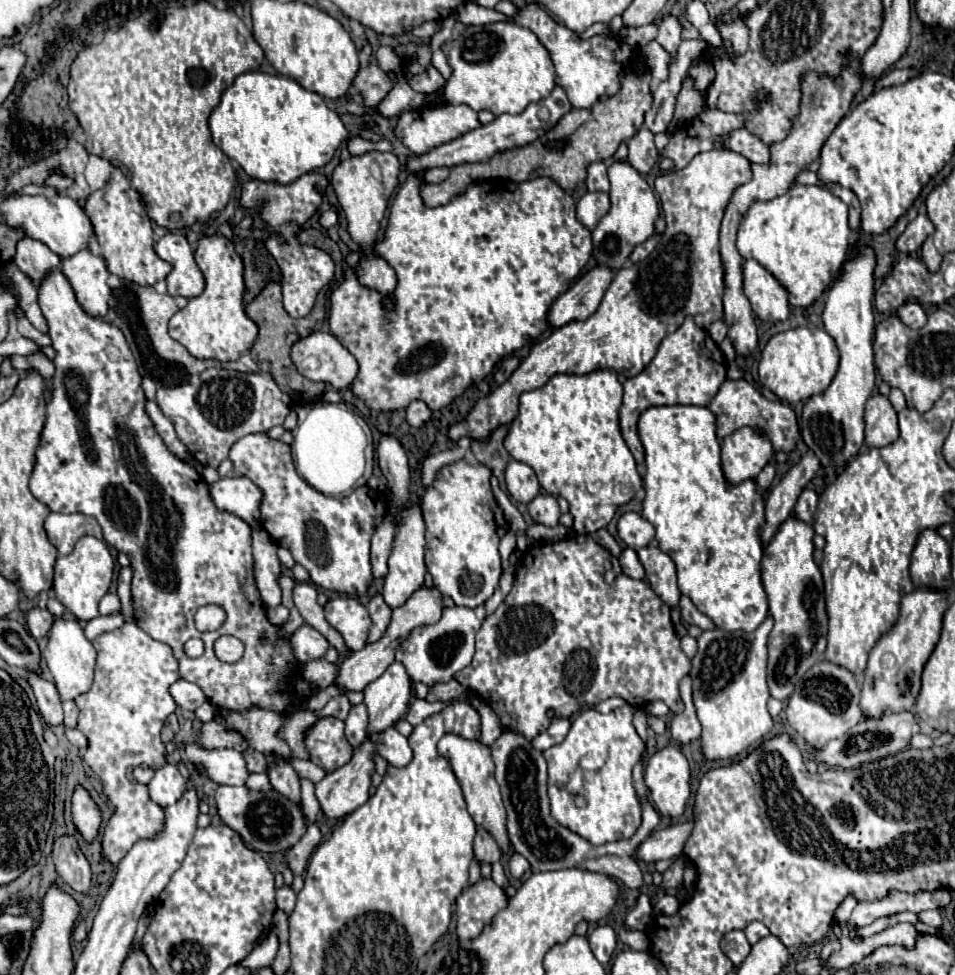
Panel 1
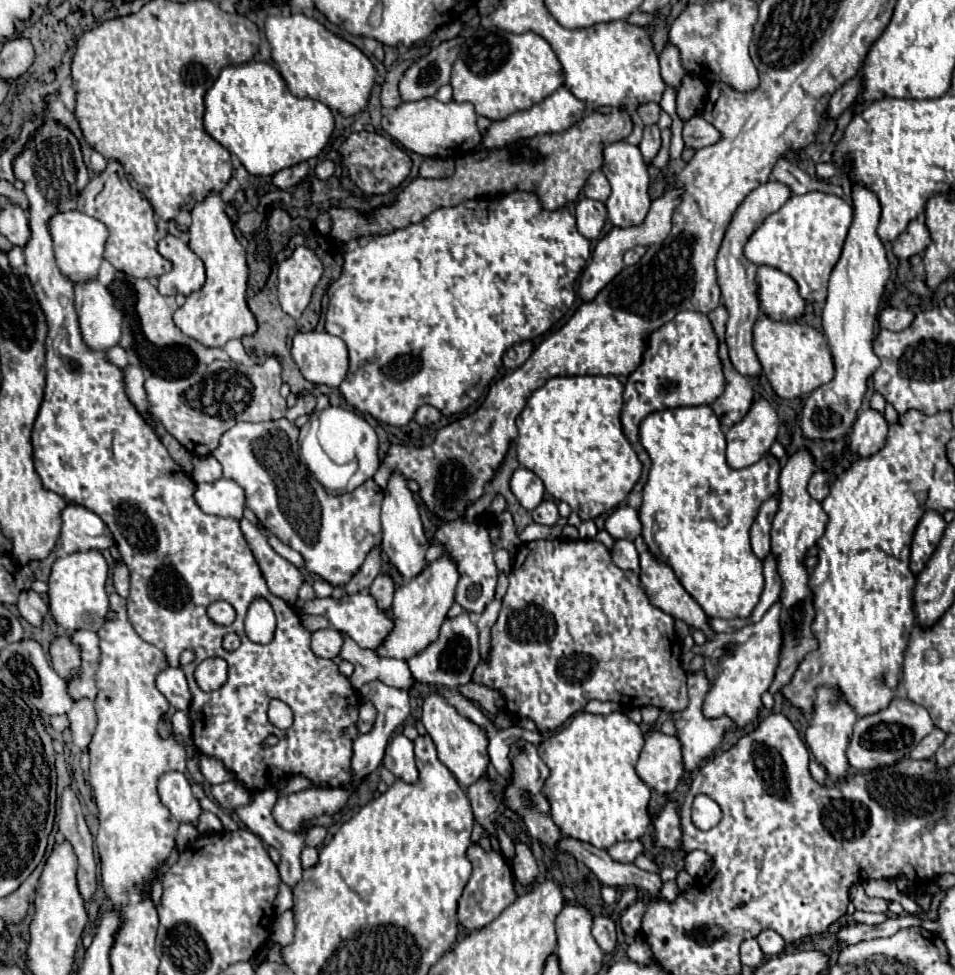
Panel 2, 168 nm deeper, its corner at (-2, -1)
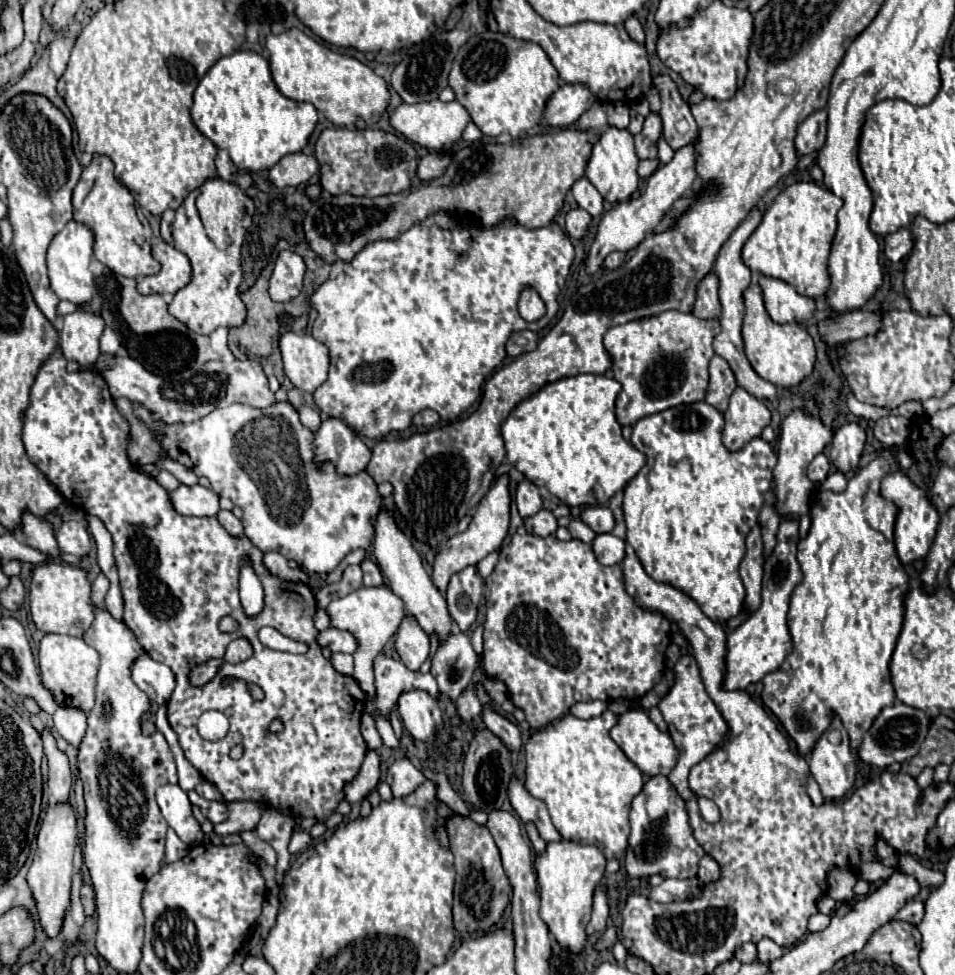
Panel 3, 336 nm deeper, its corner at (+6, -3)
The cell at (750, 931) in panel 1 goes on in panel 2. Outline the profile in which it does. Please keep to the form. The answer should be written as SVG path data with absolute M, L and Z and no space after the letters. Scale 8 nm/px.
M762 930L758 936L756 936L756 940L758 940L758 944L760 944L760 948L762 948L762 952L766 954L766 956L776 956L776 954L780 954L782 950L784 950L784 940L782 940L782 936L780 934L776 934L774 930Z

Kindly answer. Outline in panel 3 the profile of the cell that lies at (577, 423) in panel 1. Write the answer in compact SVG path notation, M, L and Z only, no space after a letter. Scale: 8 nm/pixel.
M580 374L546 384L540 392L520 402L502 424L506 460L536 486L548 488L550 494L568 506L604 506L626 482L638 474L646 456L622 436L622 426L614 414L614 402L622 386L614 378Z

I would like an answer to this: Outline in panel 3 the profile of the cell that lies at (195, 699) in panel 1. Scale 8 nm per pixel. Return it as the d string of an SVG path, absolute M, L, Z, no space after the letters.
M142 654L142 658L136 658L130 666L132 680L136 686L156 704L166 704L168 696L174 690L174 674L172 670L162 664L152 660L148 654Z

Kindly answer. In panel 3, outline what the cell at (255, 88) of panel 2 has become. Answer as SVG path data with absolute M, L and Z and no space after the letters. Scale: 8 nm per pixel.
M238 50L232 56L220 58L200 80L192 98L194 98L192 120L194 120L196 128L204 136L208 136L218 148L228 150L232 162L240 170L248 170L248 172L268 170L286 154L300 152L308 144L308 138L318 122L318 112L312 104L290 100L276 88L272 76L270 76L268 60L260 54L256 54L254 50Z

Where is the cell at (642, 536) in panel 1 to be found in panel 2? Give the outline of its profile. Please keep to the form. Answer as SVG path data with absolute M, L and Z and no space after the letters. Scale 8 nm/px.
M630 506L616 508L608 520L606 520L606 530L614 540L636 540L642 534L642 522L638 518L638 512Z

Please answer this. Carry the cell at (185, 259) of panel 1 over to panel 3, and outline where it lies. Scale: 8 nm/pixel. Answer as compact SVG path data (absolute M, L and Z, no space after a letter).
M166 242L154 244L152 254L160 262L160 272L138 280L136 290L140 294L164 294L164 292L176 294L180 288L184 288L190 282L192 276L190 260L174 246Z

